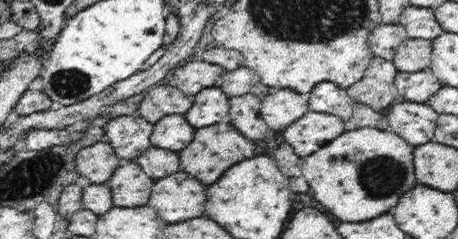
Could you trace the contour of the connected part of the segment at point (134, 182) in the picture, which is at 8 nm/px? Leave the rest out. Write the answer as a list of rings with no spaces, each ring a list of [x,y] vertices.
[[[133,161],[123,164],[105,184],[111,188],[115,207],[147,206],[156,181],[149,178],[139,164]]]

